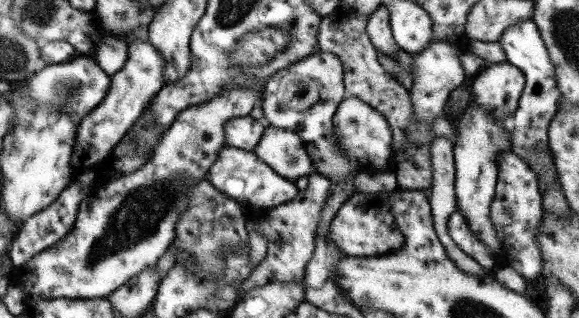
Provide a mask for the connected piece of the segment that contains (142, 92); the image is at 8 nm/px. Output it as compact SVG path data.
M129 32L125 40L129 55L123 69L111 76L111 87L105 99L77 125L77 137L73 143L73 157L71 157L71 167L75 169L76 175L111 156L115 145L123 140L127 131L139 120L150 101L165 85L167 60L163 58L163 54L151 42L139 40L133 32Z

